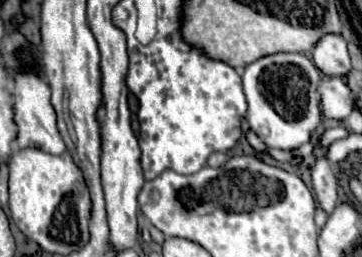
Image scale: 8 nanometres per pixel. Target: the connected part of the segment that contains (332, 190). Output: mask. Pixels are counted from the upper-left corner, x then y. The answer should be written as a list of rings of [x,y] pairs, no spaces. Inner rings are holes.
[[[317,159],[311,173],[311,181],[313,181],[313,189],[319,205],[325,209],[325,213],[333,213],[339,195],[337,195],[337,179],[327,159]]]

